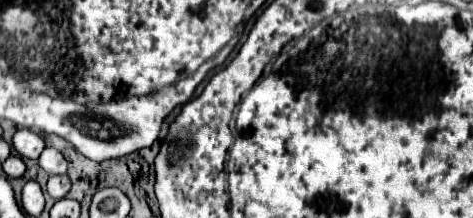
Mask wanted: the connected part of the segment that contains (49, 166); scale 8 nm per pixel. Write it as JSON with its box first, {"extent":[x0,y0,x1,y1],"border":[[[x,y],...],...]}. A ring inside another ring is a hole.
{"extent":[39,147,67,175],"border":[[[45,147],[43,149],[43,153],[39,157],[39,165],[47,173],[51,173],[51,175],[65,175],[67,173],[67,161],[65,161],[65,157],[57,149],[53,149],[53,147]]]}

